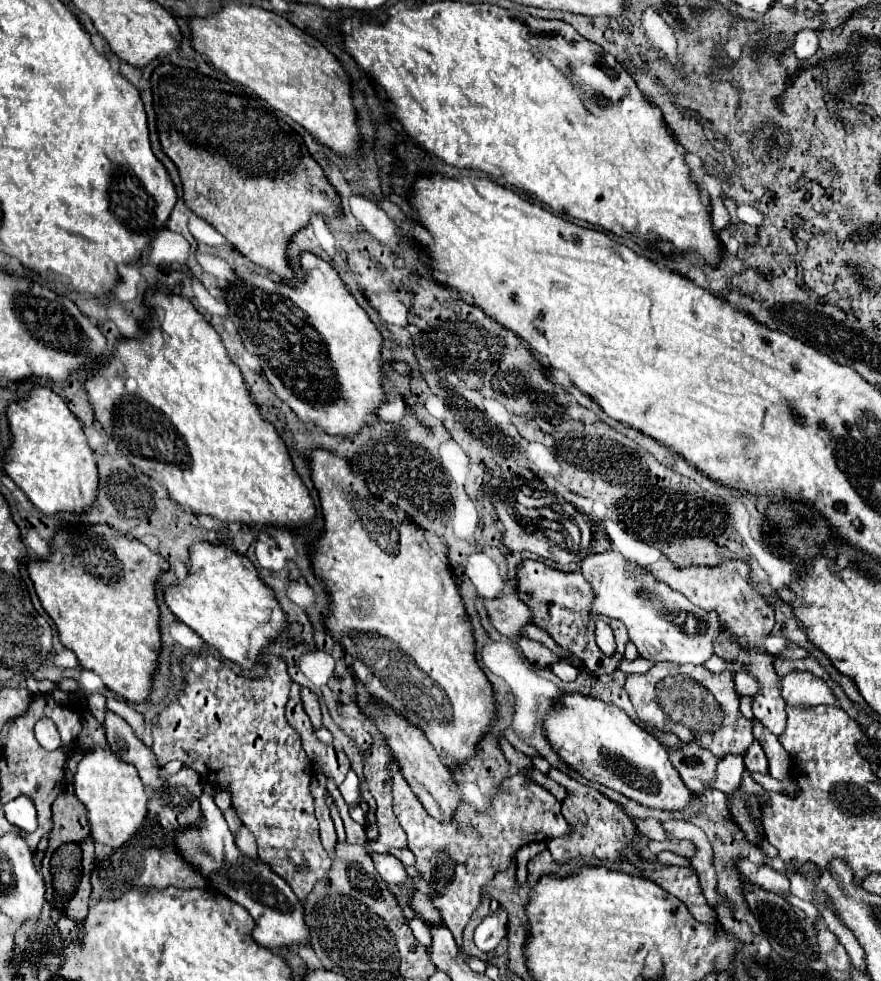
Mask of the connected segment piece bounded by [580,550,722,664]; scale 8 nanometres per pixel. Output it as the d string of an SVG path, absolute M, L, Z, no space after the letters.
M610 550L604 554L592 554L580 562L580 572L588 576L594 592L596 592L596 614L606 614L610 618L618 618L626 624L630 632L630 640L638 648L638 656L652 660L652 662L676 662L676 664L704 664L708 658L714 656L714 642L722 632L722 624L718 614L712 610L704 610L694 606L684 594L674 592L664 582L656 582L650 574L640 574L636 564L626 562L620 558L618 552Z

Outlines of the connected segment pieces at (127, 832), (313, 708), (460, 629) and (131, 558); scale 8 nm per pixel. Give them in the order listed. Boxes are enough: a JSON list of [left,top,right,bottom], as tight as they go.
[[74,746,148,848],[302,688,322,728],[310,450,496,772],[28,522,170,704]]

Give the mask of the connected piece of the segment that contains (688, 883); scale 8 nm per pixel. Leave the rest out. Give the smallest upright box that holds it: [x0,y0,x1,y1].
[636,856,718,924]

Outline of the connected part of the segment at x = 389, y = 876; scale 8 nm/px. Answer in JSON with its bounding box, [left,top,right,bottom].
[372,854,410,886]

